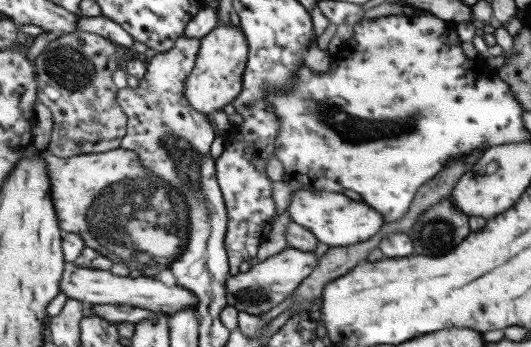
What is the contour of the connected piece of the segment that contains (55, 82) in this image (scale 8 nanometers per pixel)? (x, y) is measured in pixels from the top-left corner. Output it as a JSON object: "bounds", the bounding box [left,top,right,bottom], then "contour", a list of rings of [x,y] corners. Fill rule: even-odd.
{"bounds":[33,31,128,158],"contour":[[[76,31],[74,33],[62,34],[61,36],[58,35],[56,39],[46,44],[44,49],[41,50],[41,53],[37,57],[34,57],[33,60],[35,73],[37,75],[35,78],[37,81],[37,100],[49,108],[50,113],[52,113],[53,128],[50,142],[46,148],[50,153],[52,153],[55,157],[70,158],[75,156],[82,156],[83,154],[88,153],[102,153],[121,147],[122,138],[126,135],[128,119],[127,115],[117,103],[117,92],[119,89],[117,89],[114,81],[112,80],[112,76],[115,70],[122,64],[117,57],[116,44],[110,42],[104,37],[101,37],[99,34]]]}

